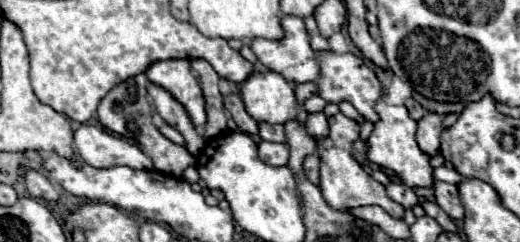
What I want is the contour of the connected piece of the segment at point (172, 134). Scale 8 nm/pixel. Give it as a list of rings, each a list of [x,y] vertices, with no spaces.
[[[166,122],[160,126],[160,132],[168,138],[168,140],[172,140],[174,144],[180,144],[180,146],[184,146],[184,136],[176,130],[176,128],[172,128],[172,126],[168,126]]]

